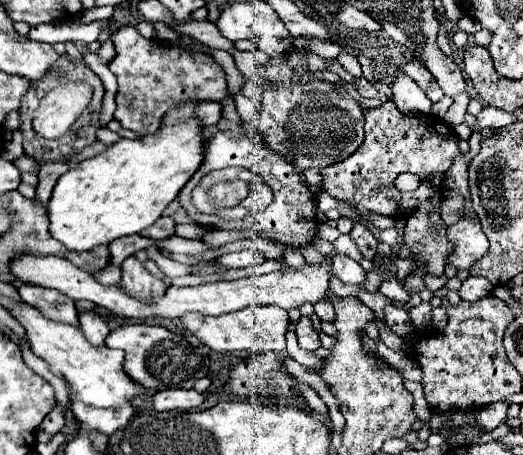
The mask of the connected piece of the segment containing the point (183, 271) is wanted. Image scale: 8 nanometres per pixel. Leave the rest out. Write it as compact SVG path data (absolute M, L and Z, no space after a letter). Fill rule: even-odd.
M149 247L146 251L148 258L153 260L157 264L160 271L170 279L193 273L190 266L164 257L156 247Z

